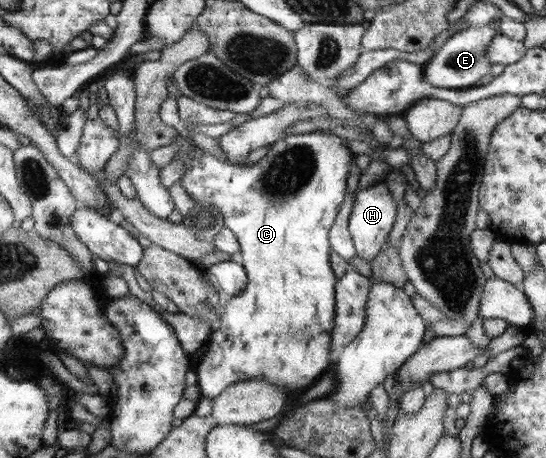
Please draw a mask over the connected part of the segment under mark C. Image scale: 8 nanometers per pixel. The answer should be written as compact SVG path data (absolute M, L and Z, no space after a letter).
M320 131L309 132L308 134L289 134L282 140L277 140L270 147L270 151L265 157L252 165L235 165L228 160L220 160L208 152L204 152L202 148L196 146L194 141L183 138L178 135L173 143L177 145L175 157L173 160L181 160L183 156L189 156L188 170L184 172L184 176L180 178L180 183L184 190L190 195L194 202L209 202L218 208L223 216L226 228L234 231L237 239L241 243L241 251L238 258L241 265L247 272L247 285L239 295L231 298L226 302L224 310L218 314L218 321L211 328L211 334L206 342L204 349L195 357L197 374L197 384L200 386L200 394L203 398L216 398L226 387L232 386L234 383L245 381L248 379L264 379L270 384L282 387L288 392L304 393L308 386L312 386L316 382L316 378L320 374L324 374L324 370L330 366L329 344L330 331L334 326L334 314L336 314L334 304L334 284L336 284L336 276L330 267L329 256L332 251L332 242L329 240L329 232L332 230L333 224L340 214L342 205L345 202L346 194L346 178L350 174L350 164L352 164L352 151L348 150L348 146L344 144L344 139L335 134L321 133Z

